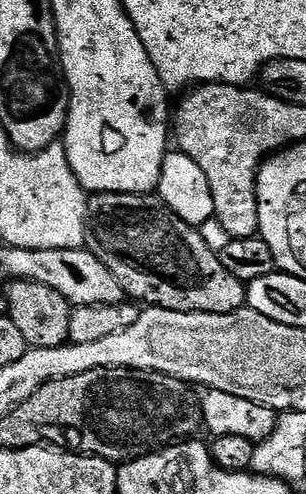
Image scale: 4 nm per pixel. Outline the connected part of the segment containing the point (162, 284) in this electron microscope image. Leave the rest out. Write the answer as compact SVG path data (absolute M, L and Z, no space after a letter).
M94 193L88 198L87 208L85 209L85 241L83 247L93 253L93 257L97 257L97 261L101 261L101 265L105 265L105 269L109 269L109 273L113 273L113 277L123 289L124 296L130 297L132 300L138 301L147 307L160 307L161 309L169 309L177 313L231 313L239 307L244 306L247 302L247 290L244 280L233 277L233 273L229 273L229 269L225 269L225 265L221 265L218 254L209 249L209 245L205 245L205 239L201 237L198 226L191 226L177 216L163 203L158 194L134 195L133 193Z

